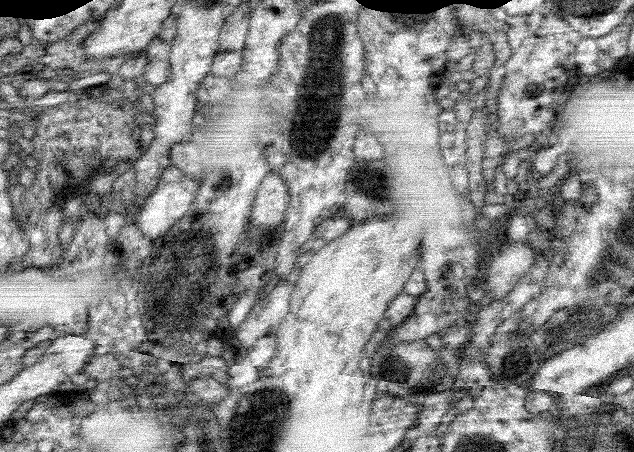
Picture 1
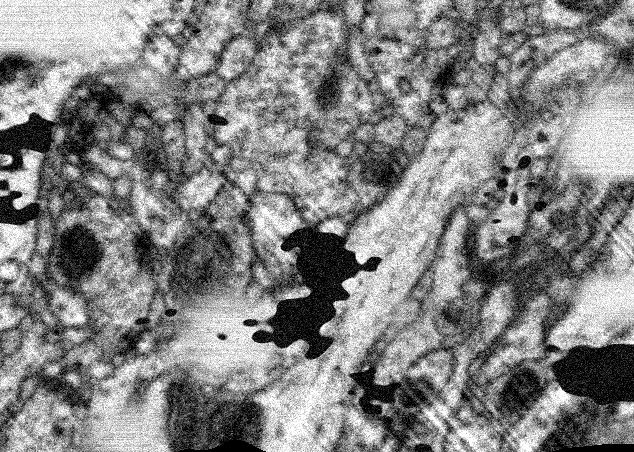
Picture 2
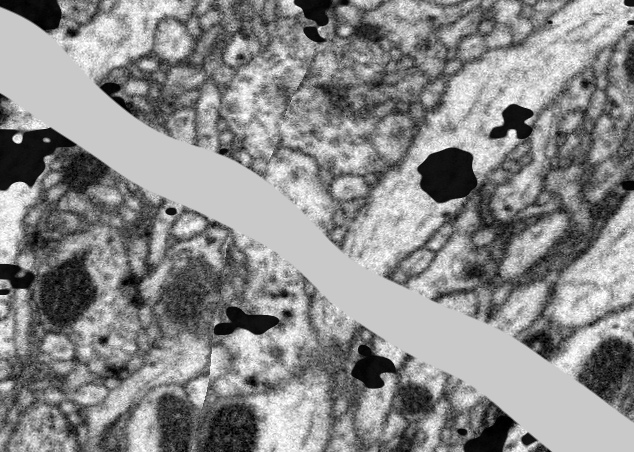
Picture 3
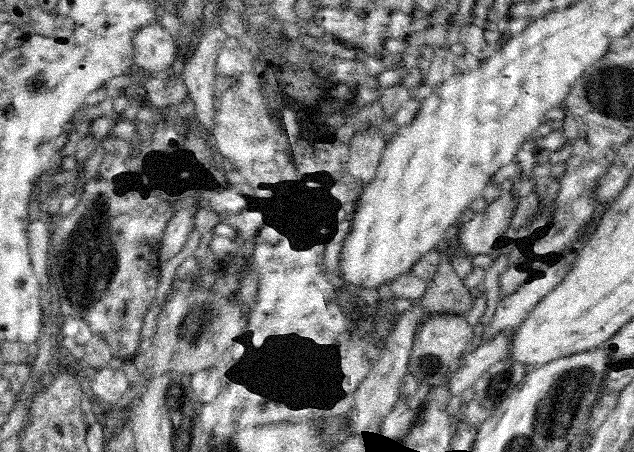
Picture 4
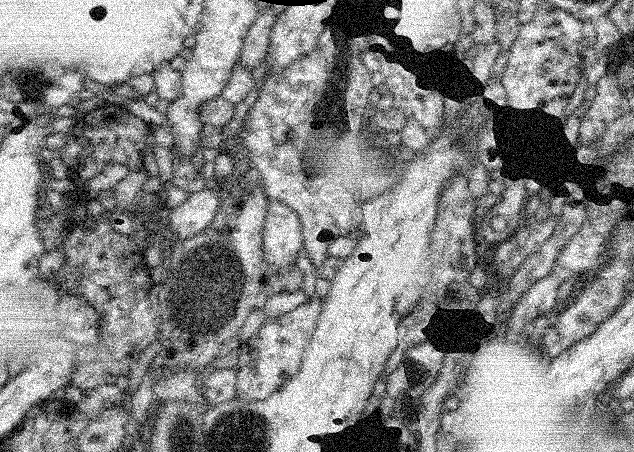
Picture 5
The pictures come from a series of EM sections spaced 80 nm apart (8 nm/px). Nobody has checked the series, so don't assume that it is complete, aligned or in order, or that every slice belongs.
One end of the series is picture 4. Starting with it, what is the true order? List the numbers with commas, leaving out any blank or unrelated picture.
4, 3, 2, 5, 1

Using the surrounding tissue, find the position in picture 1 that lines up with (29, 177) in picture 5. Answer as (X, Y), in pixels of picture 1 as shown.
(10, 152)

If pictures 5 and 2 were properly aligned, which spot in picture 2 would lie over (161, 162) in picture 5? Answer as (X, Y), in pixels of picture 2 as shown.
(158, 146)

